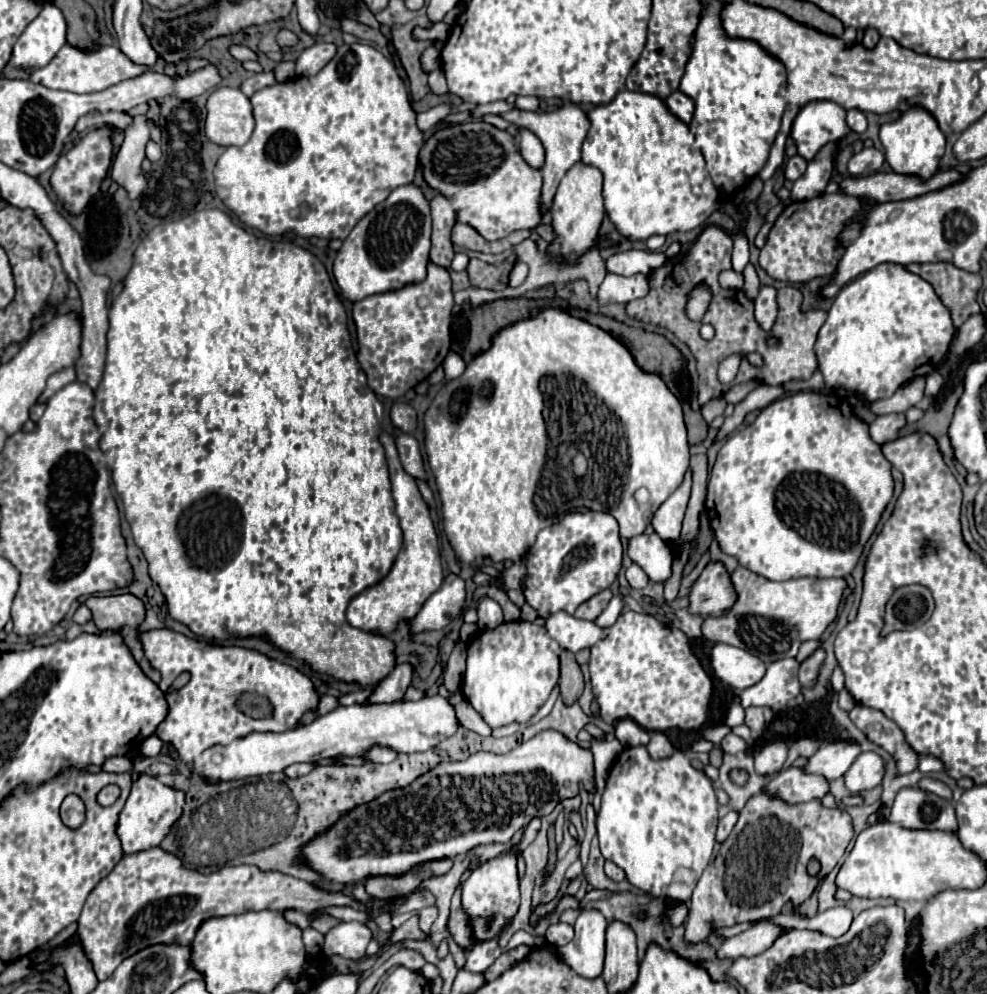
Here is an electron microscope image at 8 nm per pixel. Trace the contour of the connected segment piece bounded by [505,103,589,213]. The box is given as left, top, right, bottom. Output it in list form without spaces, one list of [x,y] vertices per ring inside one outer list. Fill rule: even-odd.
[[[567,103],[555,111],[519,111],[519,109],[511,109],[505,113],[505,119],[513,125],[521,125],[529,131],[533,131],[539,141],[543,143],[545,147],[545,153],[547,153],[547,159],[545,159],[545,165],[543,165],[543,193],[541,193],[541,211],[545,213],[553,201],[553,195],[557,191],[557,185],[561,181],[561,177],[577,163],[581,161],[581,145],[585,141],[585,135],[589,131],[589,117],[587,113],[579,107],[579,105],[573,105],[573,103]]]

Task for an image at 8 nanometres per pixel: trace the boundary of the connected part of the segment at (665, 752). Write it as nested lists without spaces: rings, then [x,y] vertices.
[[[651,733],[651,741],[647,743],[647,751],[653,759],[665,759],[673,755],[673,745],[671,741],[665,737],[665,733]]]

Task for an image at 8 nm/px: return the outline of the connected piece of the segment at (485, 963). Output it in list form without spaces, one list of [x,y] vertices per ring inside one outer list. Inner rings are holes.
[[[498,936],[493,937],[489,941],[476,942],[471,947],[471,951],[467,953],[467,963],[465,963],[467,971],[481,973],[483,969],[487,969],[503,953],[498,945]]]

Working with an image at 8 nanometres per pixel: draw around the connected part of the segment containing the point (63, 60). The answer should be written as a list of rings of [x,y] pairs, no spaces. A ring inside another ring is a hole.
[[[65,45],[53,57],[53,61],[49,65],[45,65],[43,69],[35,69],[29,77],[29,81],[41,83],[49,89],[63,89],[63,91],[71,91],[71,93],[95,93],[95,91],[103,91],[111,85],[117,85],[125,79],[143,75],[145,71],[149,71],[149,67],[141,67],[141,65],[133,63],[127,55],[121,53],[119,47],[113,47],[113,45],[99,45],[95,51],[81,51],[71,45]]]

